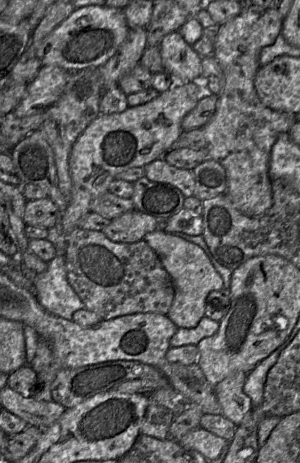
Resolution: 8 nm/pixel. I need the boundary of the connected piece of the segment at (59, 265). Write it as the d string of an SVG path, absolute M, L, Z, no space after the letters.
M57 254L47 264L47 269L42 273L38 273L34 279L36 298L40 305L48 312L71 320L74 312L85 308L85 305L68 281L64 254Z

